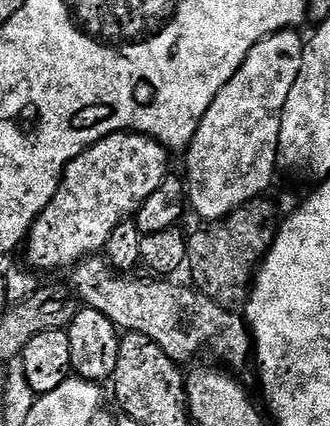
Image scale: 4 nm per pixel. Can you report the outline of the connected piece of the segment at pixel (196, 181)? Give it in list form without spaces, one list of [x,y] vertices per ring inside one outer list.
[[[297,30],[276,32],[259,41],[247,54],[247,58],[239,66],[239,70],[219,90],[215,102],[203,114],[199,126],[195,130],[195,138],[190,142],[185,156],[185,172],[183,179],[187,189],[187,204],[202,216],[202,221],[212,222],[229,216],[239,206],[249,200],[266,195],[269,183],[273,180],[273,171],[278,171],[277,143],[283,118],[283,106],[287,106],[287,94],[291,94],[291,86],[295,86],[295,78],[299,78],[299,70],[303,62],[306,41],[301,40]]]

